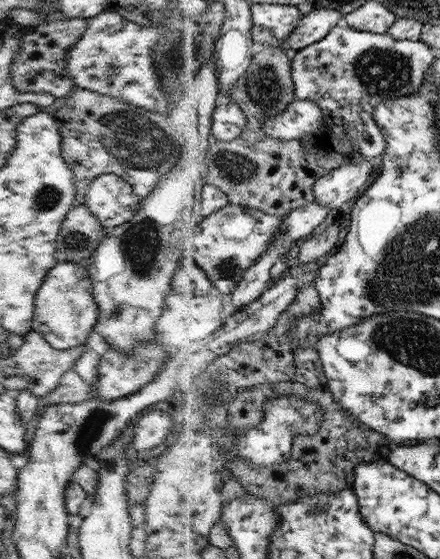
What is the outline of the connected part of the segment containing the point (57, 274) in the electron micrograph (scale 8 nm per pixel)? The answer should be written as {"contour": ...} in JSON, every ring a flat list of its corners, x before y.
{"contour":[[57,261,36,292,31,329,58,350,70,349,87,342,88,335,98,319,92,287,86,266,73,261]]}

